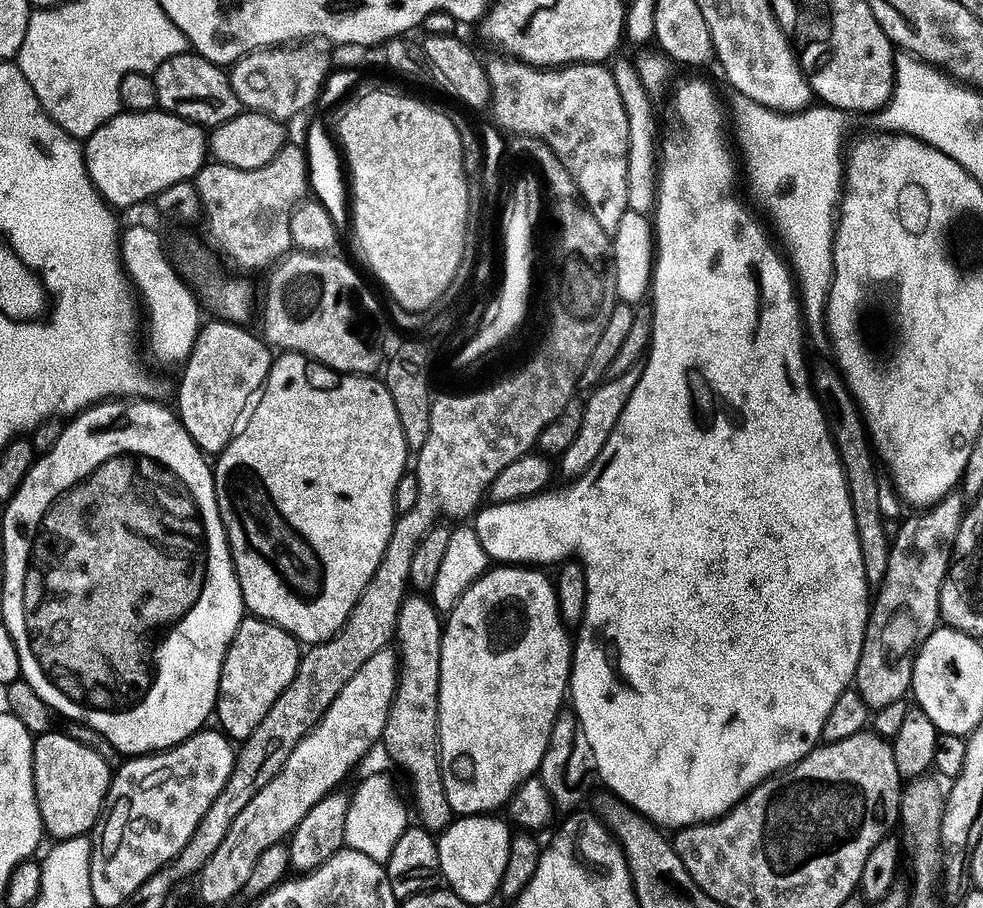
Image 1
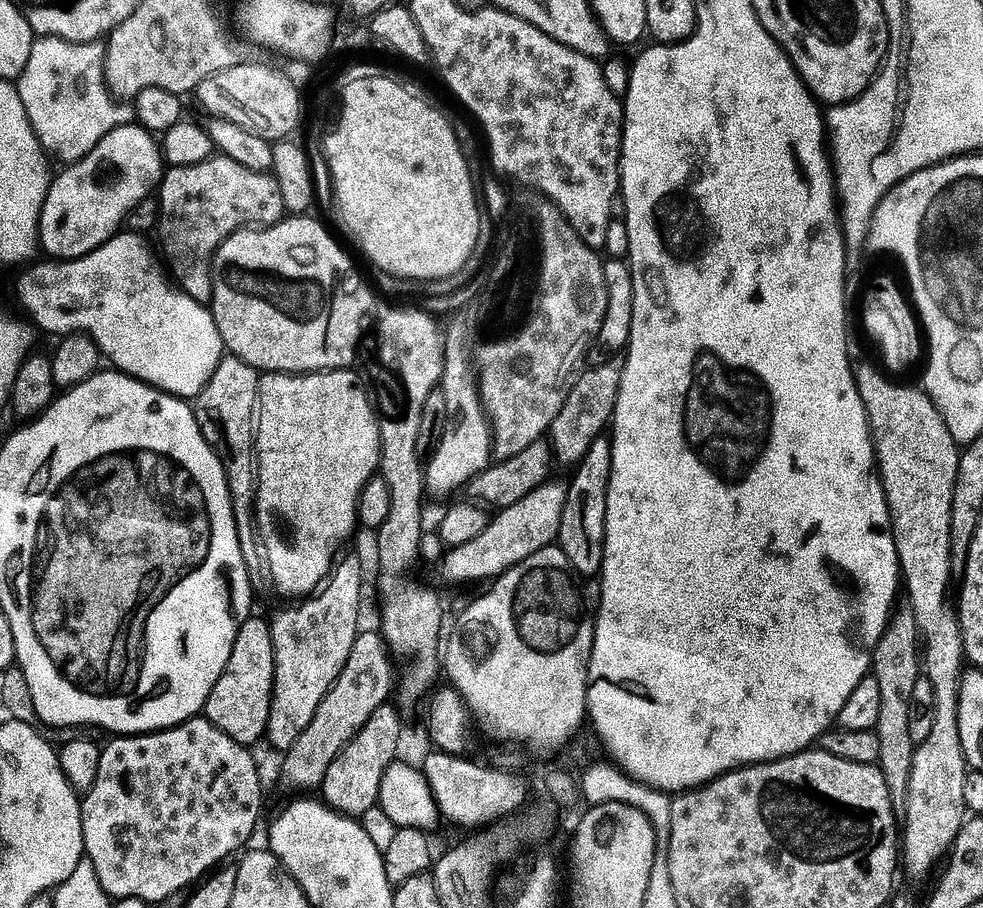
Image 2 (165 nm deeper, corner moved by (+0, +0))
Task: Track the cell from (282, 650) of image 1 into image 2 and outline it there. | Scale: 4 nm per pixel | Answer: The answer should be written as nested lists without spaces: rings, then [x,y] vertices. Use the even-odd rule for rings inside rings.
[[[250,615],[238,630],[233,653],[202,711],[210,723],[222,730],[222,734],[245,746],[253,746],[265,739],[276,677],[272,626],[267,619],[259,620],[257,616]]]

